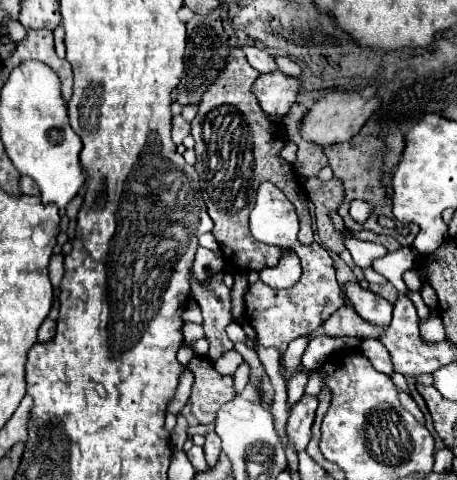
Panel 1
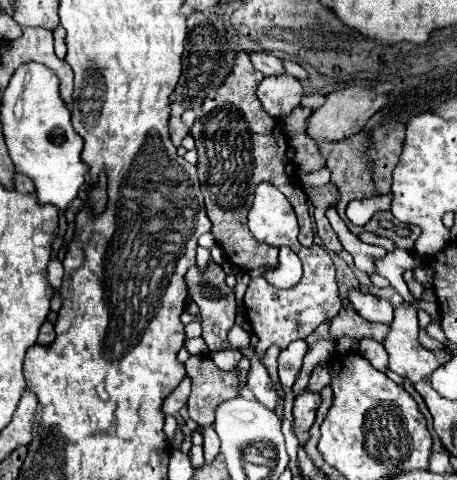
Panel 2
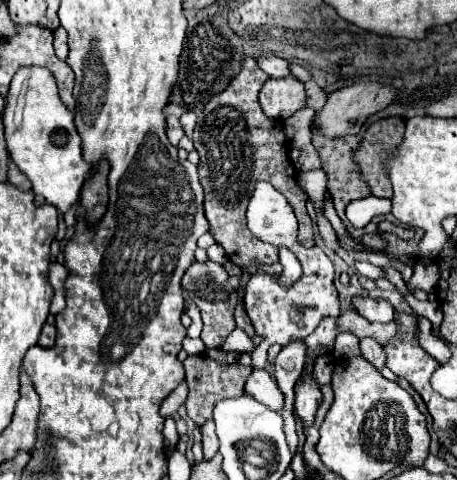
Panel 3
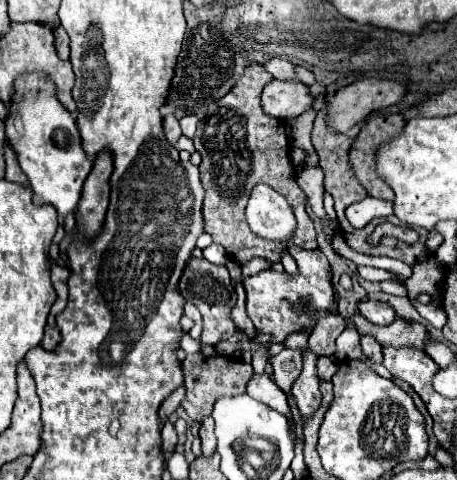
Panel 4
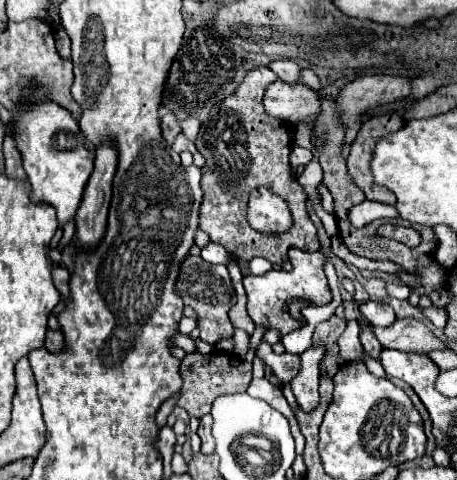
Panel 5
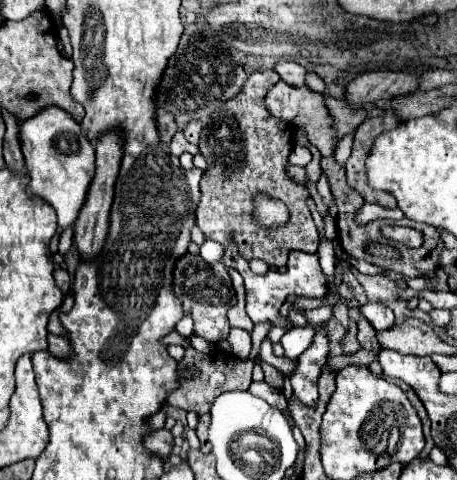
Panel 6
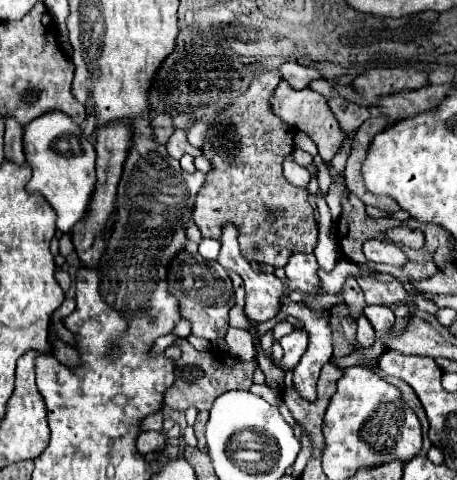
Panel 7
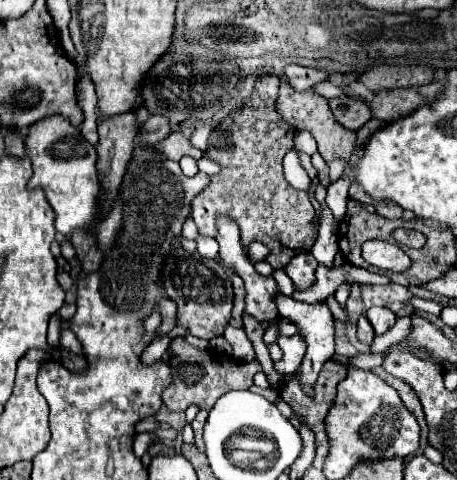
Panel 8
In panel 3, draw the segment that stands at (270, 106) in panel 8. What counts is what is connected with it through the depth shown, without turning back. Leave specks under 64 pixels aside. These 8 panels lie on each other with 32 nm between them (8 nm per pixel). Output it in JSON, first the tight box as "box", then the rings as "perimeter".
{"box":[192,58,314,268],"perimeter":[[[244,58],[242,72],[220,96],[210,98],[210,102],[204,108],[204,116],[198,120],[192,136],[194,146],[200,154],[198,172],[206,192],[204,214],[210,224],[208,232],[214,236],[218,244],[224,246],[228,258],[240,268],[248,266],[254,260],[260,264],[278,262],[278,248],[252,236],[252,232],[246,226],[244,214],[248,198],[252,194],[254,184],[260,180],[270,182],[278,192],[282,192],[288,198],[300,224],[297,241],[304,248],[314,246],[314,226],[310,216],[306,214],[308,196],[298,186],[296,176],[292,176],[294,170],[288,154],[284,128],[280,128],[278,120],[264,116],[260,108],[258,94],[260,88],[264,86],[264,80],[268,78],[270,76],[266,72],[260,72],[260,68],[256,68],[256,62],[252,58]]]}

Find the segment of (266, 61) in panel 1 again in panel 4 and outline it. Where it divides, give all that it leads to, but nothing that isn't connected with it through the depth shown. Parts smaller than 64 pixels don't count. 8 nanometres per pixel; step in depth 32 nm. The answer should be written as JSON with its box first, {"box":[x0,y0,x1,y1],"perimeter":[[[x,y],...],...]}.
{"box":[264,58,296,80],"perimeter":[[[272,58],[264,64],[264,68],[274,74],[278,80],[296,80],[296,64],[282,58]]]}

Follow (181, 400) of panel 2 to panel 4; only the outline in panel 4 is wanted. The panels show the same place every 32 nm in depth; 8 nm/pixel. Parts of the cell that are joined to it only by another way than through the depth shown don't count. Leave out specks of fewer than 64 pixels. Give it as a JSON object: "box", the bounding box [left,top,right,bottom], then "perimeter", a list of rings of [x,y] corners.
{"box":[158,386,184,424],"perimeter":[[[180,386],[168,400],[164,400],[162,402],[162,406],[160,406],[160,410],[158,410],[158,416],[160,416],[160,422],[164,424],[166,422],[166,418],[180,406],[180,400],[182,400],[182,396],[184,396],[184,388]]]}

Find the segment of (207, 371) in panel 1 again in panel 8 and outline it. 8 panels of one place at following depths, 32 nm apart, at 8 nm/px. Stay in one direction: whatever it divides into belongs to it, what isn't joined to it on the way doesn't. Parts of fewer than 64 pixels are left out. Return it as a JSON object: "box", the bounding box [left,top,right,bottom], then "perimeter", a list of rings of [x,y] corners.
{"box":[162,338,262,410],"perimeter":[[[174,338],[168,346],[170,352],[170,368],[172,368],[172,384],[162,392],[162,402],[174,410],[186,410],[190,404],[198,404],[200,408],[210,410],[214,402],[230,390],[248,390],[252,386],[252,378],[256,372],[262,372],[262,364],[258,360],[242,362],[230,360],[224,356],[216,356],[212,350],[198,350],[190,346],[184,338]]]}

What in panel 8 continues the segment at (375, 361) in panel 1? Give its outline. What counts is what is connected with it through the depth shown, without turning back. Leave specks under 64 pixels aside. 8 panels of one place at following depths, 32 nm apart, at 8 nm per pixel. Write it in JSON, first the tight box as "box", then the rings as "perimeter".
{"box":[358,316,374,344],"perimeter":[[[366,316],[358,318],[358,340],[368,342],[368,344],[372,344],[372,340],[374,340],[374,328]]]}

